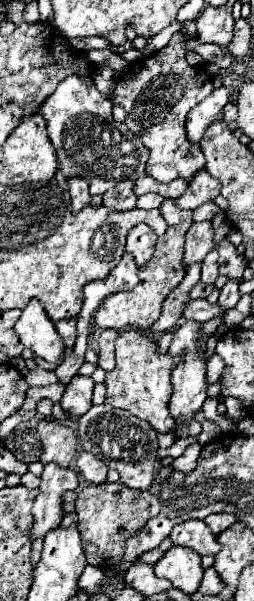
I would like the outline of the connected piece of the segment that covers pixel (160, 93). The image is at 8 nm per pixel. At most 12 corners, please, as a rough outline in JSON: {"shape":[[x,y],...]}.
{"shape":[[182,32],[128,66],[114,104],[150,150],[146,174],[188,180],[204,166],[186,138],[214,90]]}

